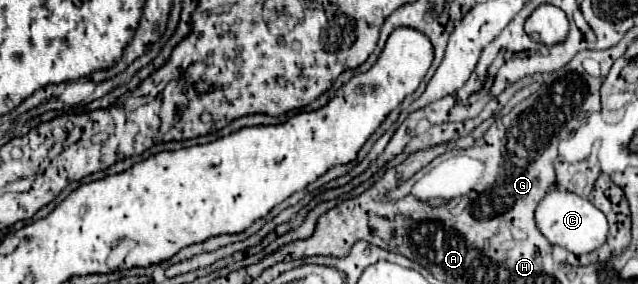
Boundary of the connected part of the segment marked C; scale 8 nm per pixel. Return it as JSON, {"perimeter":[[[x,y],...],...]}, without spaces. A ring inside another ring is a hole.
{"perimeter":[[[558,189],[550,191],[538,203],[536,225],[552,245],[566,247],[572,253],[590,253],[598,249],[608,235],[608,221],[598,207],[594,207],[588,199],[582,199],[570,191],[558,191]]]}

